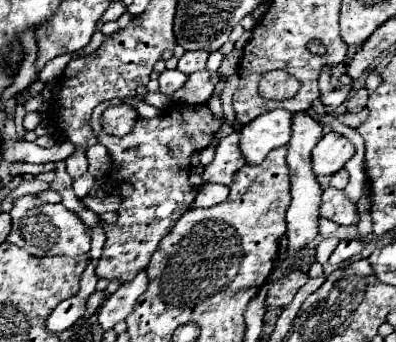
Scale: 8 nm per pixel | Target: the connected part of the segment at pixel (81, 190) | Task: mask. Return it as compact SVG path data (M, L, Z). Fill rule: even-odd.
M83 173L81 177L77 177L77 179L73 181L73 190L77 198L82 199L87 195L93 187L93 183L95 183L95 177L93 177L91 173Z

